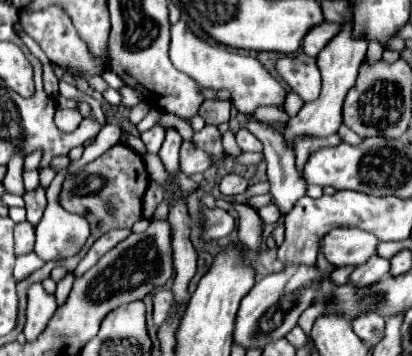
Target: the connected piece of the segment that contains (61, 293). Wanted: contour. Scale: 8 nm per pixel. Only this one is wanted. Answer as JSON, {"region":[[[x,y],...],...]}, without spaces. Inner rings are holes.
{"region":[[[68,273],[57,284],[56,291],[55,291],[57,306],[62,305],[66,301],[66,299],[69,295],[69,292],[71,291],[74,279],[75,279],[74,274],[73,273]]]}

